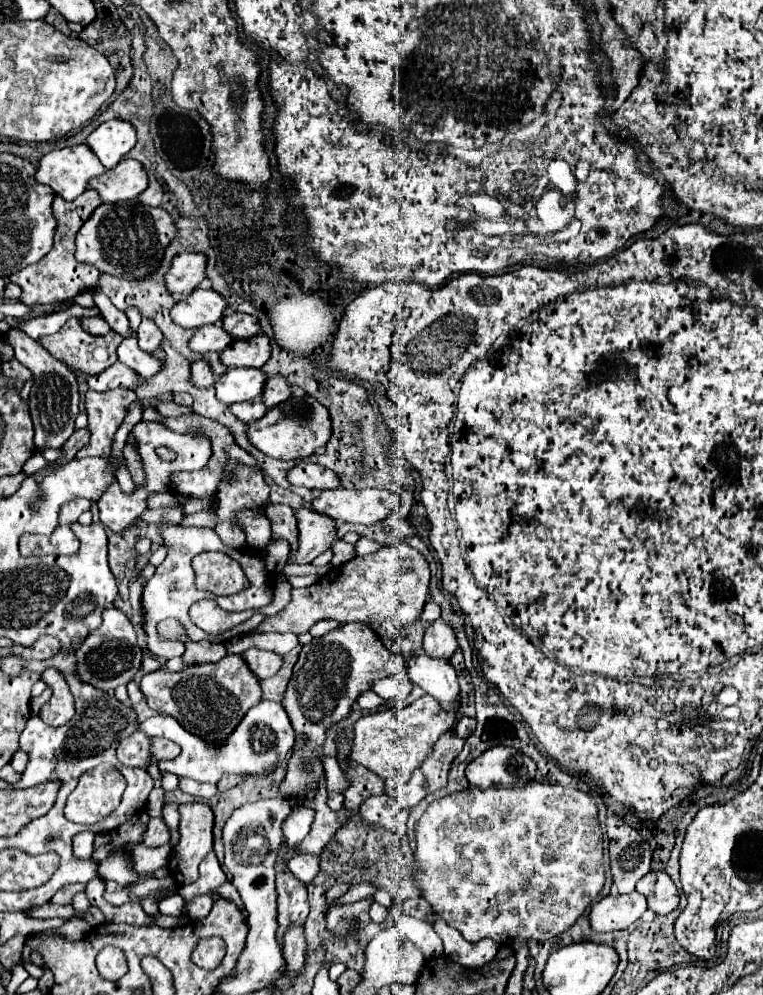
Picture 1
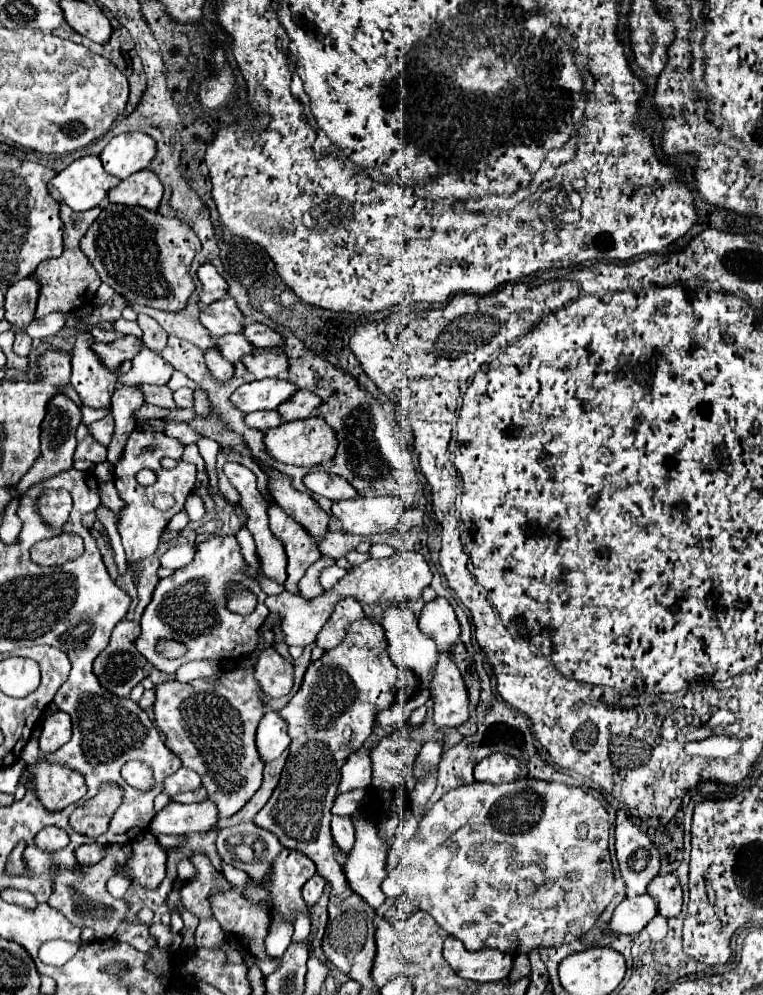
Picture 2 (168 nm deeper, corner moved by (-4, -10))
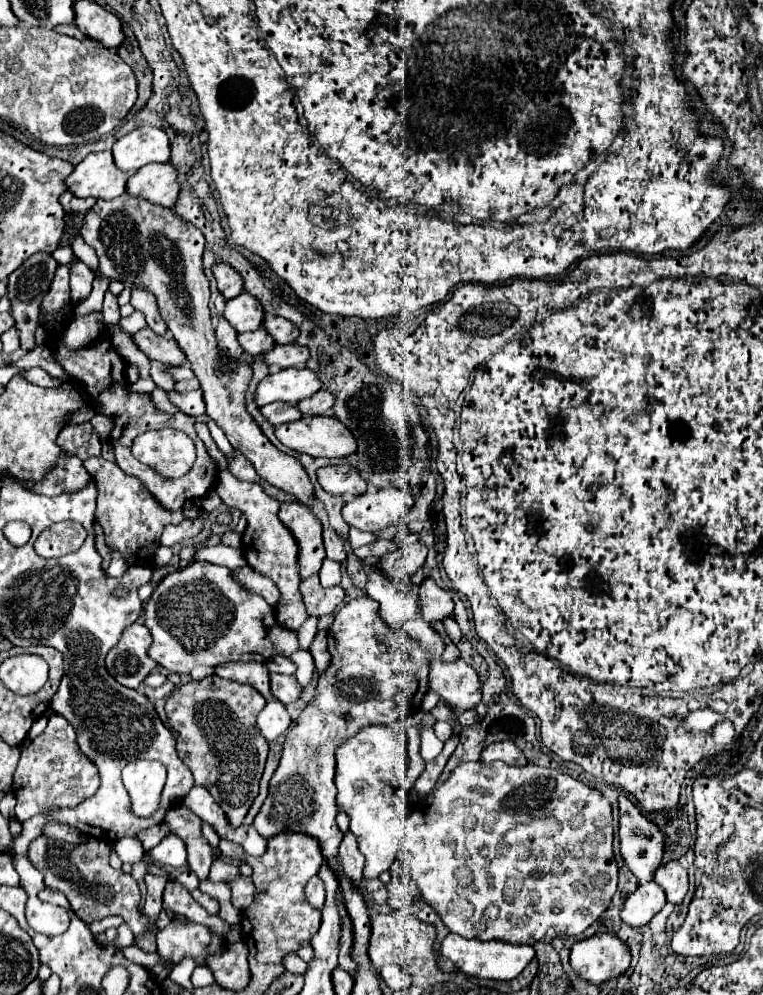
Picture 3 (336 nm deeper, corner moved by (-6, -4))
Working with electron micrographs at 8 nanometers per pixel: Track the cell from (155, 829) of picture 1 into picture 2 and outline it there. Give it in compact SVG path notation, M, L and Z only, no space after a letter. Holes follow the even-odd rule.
M148 831L136 837L134 857L128 861L126 869L136 877L136 881L148 889L156 889L166 873L166 851Z

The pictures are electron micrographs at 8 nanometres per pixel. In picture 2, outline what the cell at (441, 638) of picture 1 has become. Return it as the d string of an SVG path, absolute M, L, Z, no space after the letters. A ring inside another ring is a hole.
M442 597L424 605L418 625L420 631L436 643L440 653L450 653L460 639L460 623L456 619L456 613Z

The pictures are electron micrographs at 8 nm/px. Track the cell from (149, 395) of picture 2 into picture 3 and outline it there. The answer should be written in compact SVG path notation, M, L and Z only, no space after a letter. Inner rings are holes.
M196 389L196 391L188 391L188 393L168 393L170 395L170 401L186 415L192 415L192 417L198 417L206 411L206 405L204 405L204 399L202 399L202 391Z

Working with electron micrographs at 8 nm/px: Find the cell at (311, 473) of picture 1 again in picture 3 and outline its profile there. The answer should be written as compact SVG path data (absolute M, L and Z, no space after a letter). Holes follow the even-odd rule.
M332 465L318 471L318 483L332 495L362 495L366 493L366 481L350 465Z

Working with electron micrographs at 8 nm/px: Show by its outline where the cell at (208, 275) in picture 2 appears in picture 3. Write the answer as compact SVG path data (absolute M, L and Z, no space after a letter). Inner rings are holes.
M218 263L218 265L212 267L212 273L214 273L216 281L218 281L220 293L226 299L234 299L236 295L240 295L244 291L244 279L234 267L230 267L226 263Z

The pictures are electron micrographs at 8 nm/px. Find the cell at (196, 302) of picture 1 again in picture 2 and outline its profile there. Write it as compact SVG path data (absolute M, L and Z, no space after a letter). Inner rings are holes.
M232 297L220 299L200 311L200 323L208 329L212 339L228 333L240 333L242 331L240 321L242 321L242 313Z

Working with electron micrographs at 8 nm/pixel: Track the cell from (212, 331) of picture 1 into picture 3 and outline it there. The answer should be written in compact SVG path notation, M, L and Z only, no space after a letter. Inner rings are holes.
M258 329L252 333L240 333L240 345L246 353L256 357L260 353L264 355L266 351L270 351L274 347L274 339L264 329Z

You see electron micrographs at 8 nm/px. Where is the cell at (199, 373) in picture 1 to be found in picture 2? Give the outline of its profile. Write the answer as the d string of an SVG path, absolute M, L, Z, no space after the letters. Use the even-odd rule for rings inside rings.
M214 347L206 353L206 365L216 381L228 381L234 375L232 363L224 361L224 357L220 357L220 353L216 353Z

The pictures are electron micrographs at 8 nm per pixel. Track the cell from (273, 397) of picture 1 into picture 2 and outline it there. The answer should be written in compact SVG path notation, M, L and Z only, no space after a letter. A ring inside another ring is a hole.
M298 389L288 401L284 401L284 405L280 405L276 411L280 413L280 417L284 421L294 421L294 419L304 419L308 415L312 415L314 409L318 409L320 399L304 389Z

